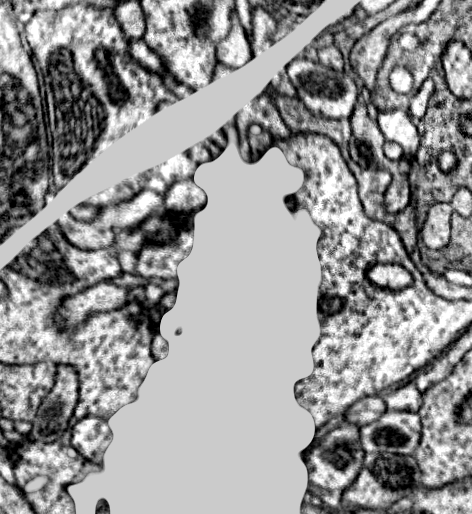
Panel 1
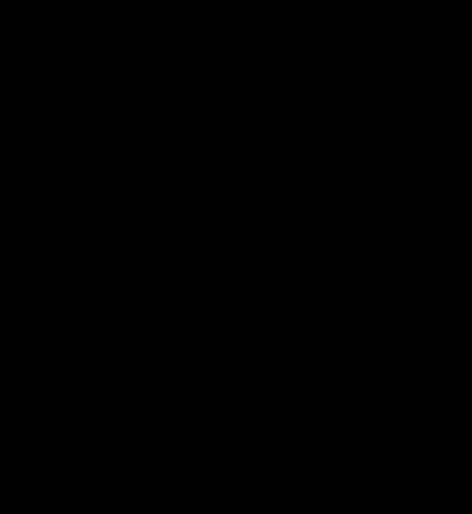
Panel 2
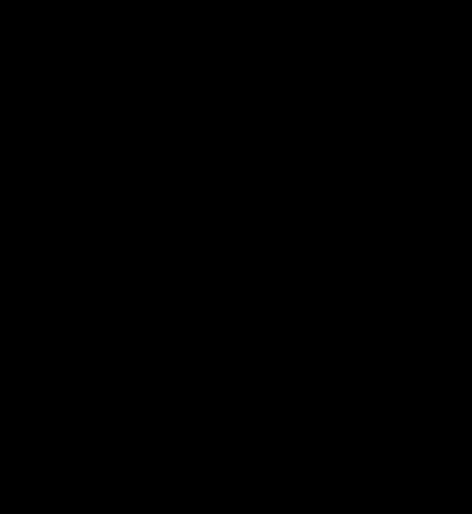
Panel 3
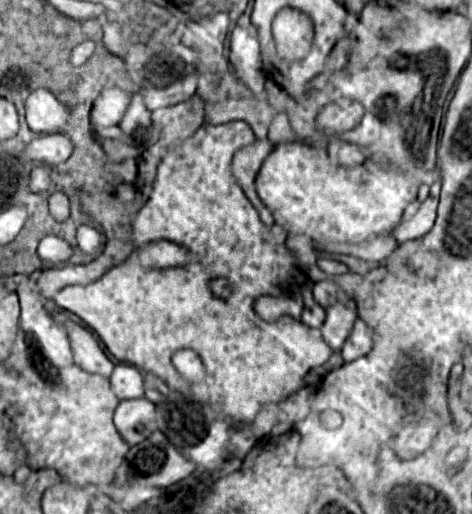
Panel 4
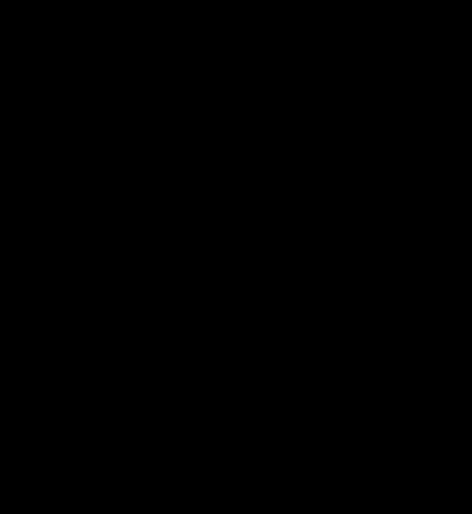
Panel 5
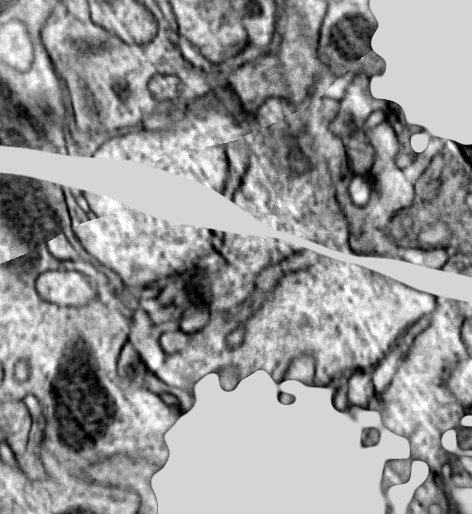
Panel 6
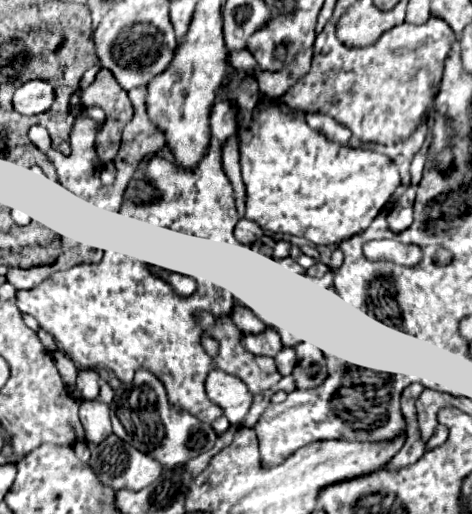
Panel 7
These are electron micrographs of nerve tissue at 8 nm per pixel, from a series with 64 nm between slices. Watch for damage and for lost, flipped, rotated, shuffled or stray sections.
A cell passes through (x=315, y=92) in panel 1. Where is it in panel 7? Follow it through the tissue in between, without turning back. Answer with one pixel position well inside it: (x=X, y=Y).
(x=135, y=38)

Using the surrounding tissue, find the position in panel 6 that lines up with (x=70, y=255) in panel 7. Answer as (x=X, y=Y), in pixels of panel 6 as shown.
(x=382, y=239)

